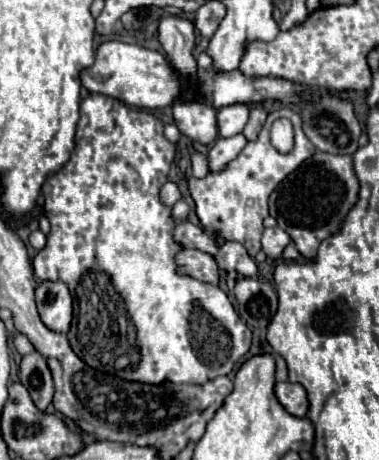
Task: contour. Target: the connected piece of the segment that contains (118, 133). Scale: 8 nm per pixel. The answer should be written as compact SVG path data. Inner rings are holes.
M92 93L80 101L80 121L76 127L76 145L70 155L70 161L66 165L62 165L54 175L50 175L42 185L42 195L46 197L46 203L44 203L46 217L52 227L50 227L50 233L46 235L46 247L42 251L38 251L38 255L34 257L32 263L34 263L34 273L40 281L52 281L52 271L56 271L58 281L64 281L68 285L68 289L74 297L74 325L68 331L68 341L70 341L74 353L82 361L86 361L88 365L92 365L94 369L100 369L100 371L104 371L104 367L110 367L118 377L128 377L130 381L160 383L160 381L168 379L168 381L204 383L204 381L210 381L212 377L228 375L234 369L238 359L248 353L252 333L240 321L228 295L220 287L216 287L212 283L204 283L192 275L180 273L180 269L178 269L178 263L174 257L184 247L178 241L174 241L174 229L180 222L171 217L173 216L172 207L167 207L160 201L160 187L168 179L168 171L174 161L176 147L174 147L174 143L170 143L164 137L162 131L164 131L162 119L158 119L156 115L146 113L146 111L134 111L134 107L128 107L114 97Z

